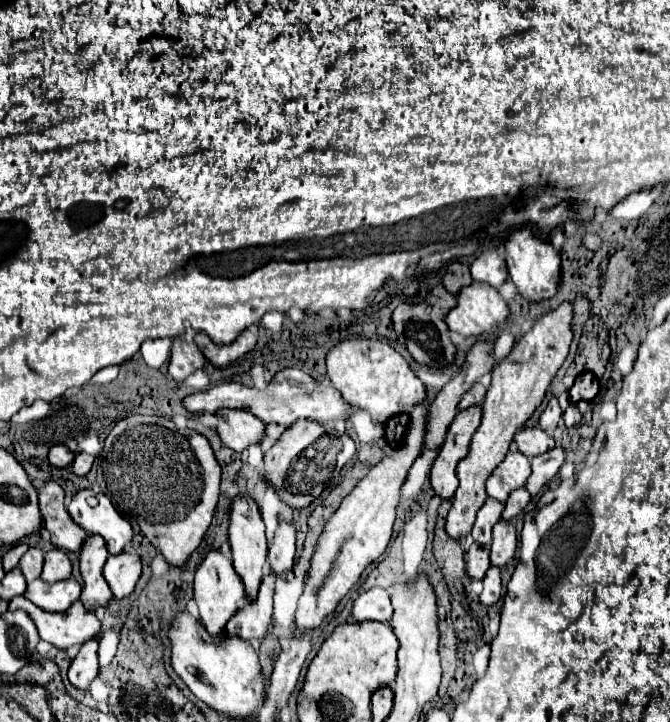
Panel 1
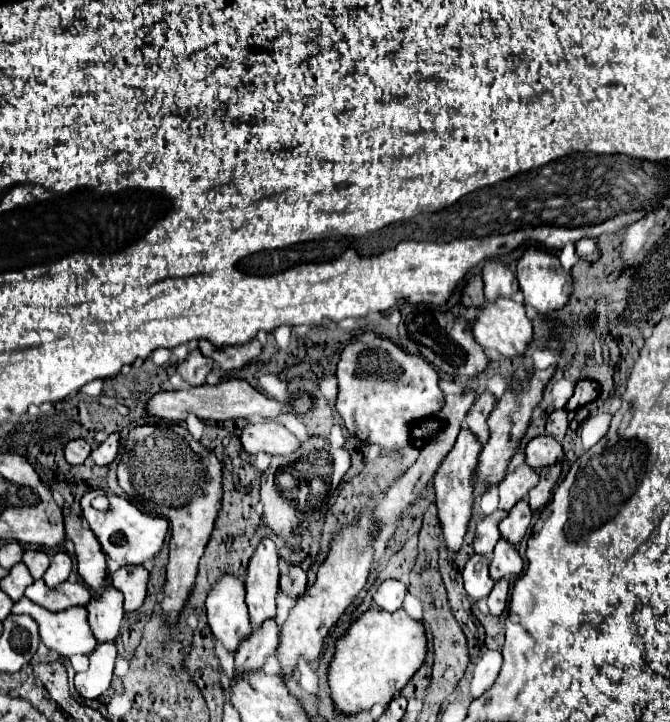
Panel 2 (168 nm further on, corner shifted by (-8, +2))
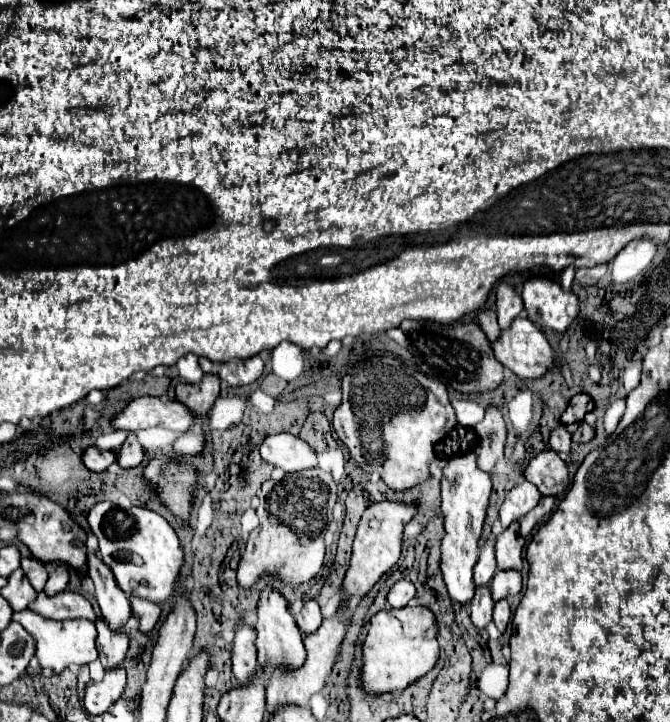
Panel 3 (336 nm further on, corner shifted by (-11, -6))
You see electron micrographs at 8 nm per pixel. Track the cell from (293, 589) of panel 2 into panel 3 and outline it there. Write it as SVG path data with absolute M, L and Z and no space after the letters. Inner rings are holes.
M309 599L303 603L301 607L301 613L297 615L297 625L301 629L301 633L311 633L315 631L319 625L321 625L323 617L321 617L321 611L319 611L319 605L315 599Z

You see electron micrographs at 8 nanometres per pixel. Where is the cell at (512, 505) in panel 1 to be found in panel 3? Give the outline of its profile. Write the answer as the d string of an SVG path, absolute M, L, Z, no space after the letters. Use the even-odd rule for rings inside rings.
M513 521L495 543L495 557L497 557L497 569L521 569L523 565L523 545L525 539L519 537L519 521Z

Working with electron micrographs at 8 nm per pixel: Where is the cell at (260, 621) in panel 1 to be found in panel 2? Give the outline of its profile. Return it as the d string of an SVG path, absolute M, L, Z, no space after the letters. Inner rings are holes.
M266 621L260 633L250 633L244 639L244 645L236 651L236 675L258 671L264 667L266 657L276 651L278 627L276 621Z

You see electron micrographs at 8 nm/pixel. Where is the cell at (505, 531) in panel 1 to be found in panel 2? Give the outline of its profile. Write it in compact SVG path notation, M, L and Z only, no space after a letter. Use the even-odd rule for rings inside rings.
M498 541L496 549L492 553L490 561L490 577L494 581L504 579L506 575L520 575L522 573L522 559L514 545L508 545L506 541Z

